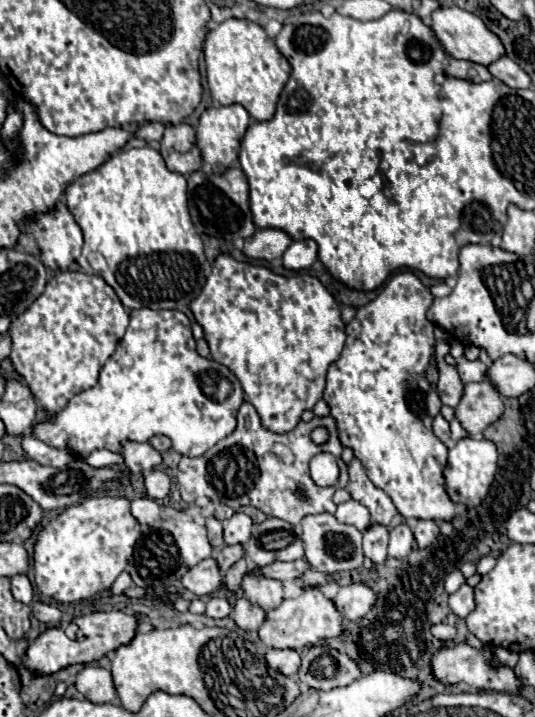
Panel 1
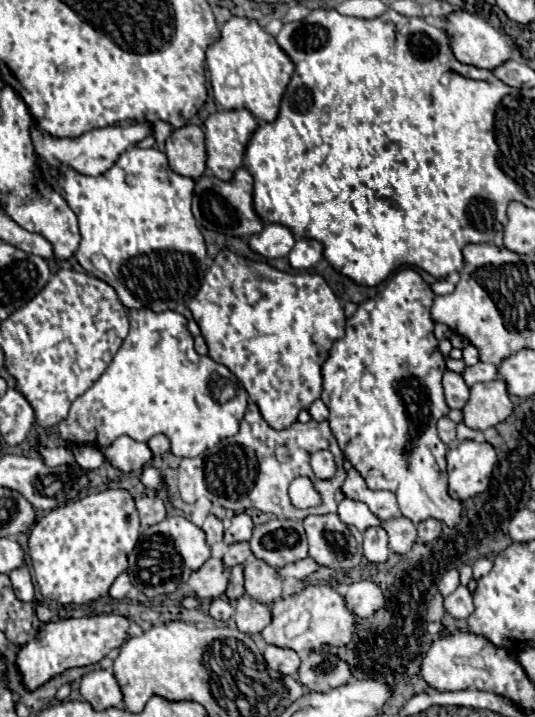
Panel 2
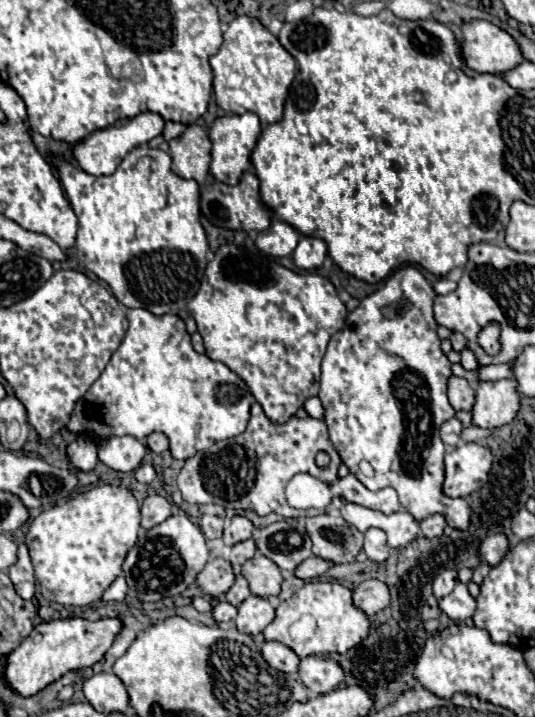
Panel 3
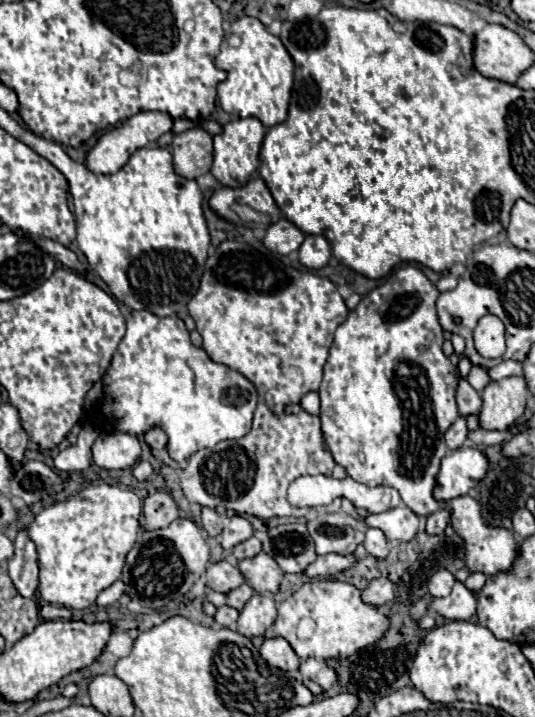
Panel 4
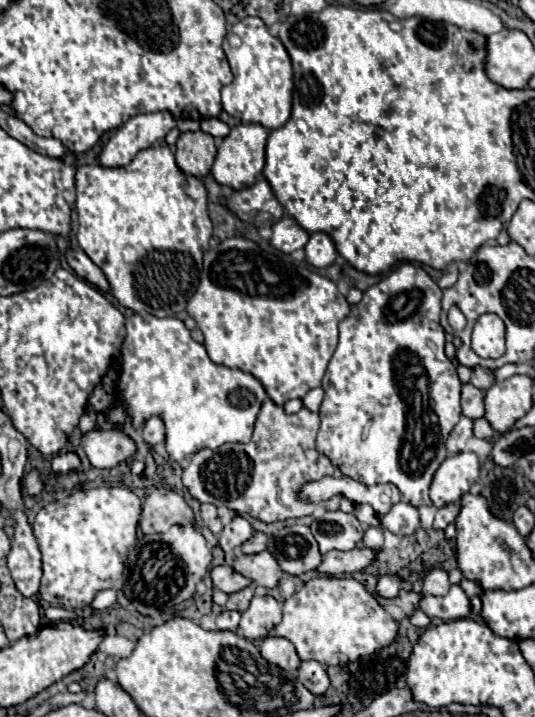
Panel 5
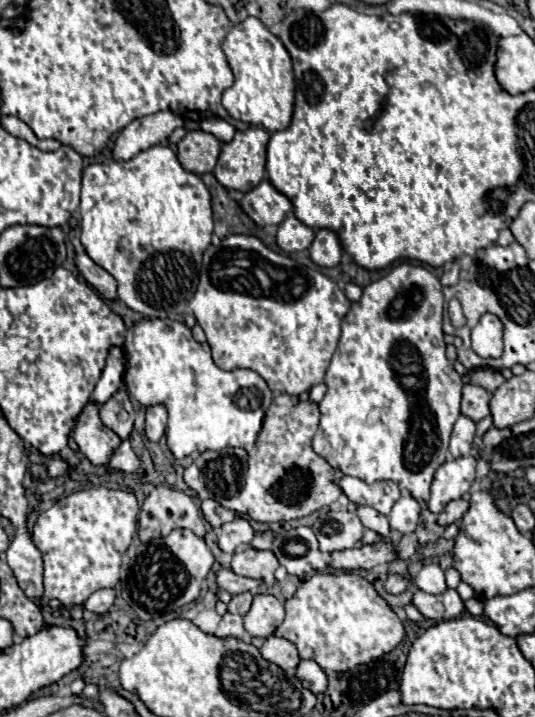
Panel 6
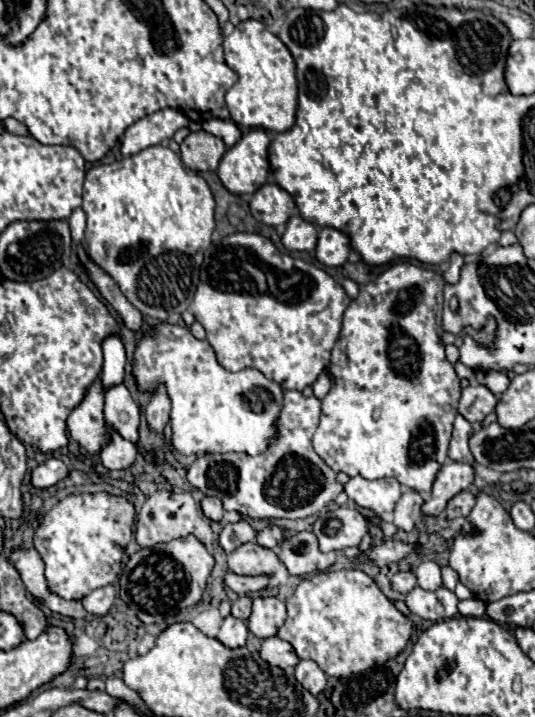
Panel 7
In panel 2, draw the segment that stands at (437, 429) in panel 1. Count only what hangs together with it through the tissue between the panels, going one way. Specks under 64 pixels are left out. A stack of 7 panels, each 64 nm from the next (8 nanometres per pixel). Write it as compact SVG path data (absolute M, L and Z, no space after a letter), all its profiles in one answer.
M448 416L438 420L438 436L446 446L456 444L456 422L452 422Z

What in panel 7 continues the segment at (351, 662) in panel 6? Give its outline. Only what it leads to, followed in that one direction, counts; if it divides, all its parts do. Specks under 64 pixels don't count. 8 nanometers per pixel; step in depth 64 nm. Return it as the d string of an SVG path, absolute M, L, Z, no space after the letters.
M362 570L320 572L304 578L286 600L288 618L278 638L290 642L298 658L308 658L334 678L350 678L396 658L414 632L410 616L398 612Z

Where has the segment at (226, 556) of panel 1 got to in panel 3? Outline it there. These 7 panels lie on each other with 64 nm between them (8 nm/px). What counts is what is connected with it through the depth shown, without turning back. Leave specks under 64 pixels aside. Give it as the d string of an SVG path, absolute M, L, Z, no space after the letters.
M254 538L244 540L244 542L240 542L240 544L234 544L234 546L232 546L232 554L230 554L232 566L234 566L234 568L242 566L244 560L248 560L248 558L252 558L252 556L256 554L256 550L258 550L258 548L256 548Z

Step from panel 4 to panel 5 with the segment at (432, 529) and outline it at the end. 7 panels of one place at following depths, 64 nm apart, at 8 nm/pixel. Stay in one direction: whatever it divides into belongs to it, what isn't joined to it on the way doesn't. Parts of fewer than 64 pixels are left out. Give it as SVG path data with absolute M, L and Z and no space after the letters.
M452 502L452 504L446 504L444 508L440 508L436 512L436 518L434 518L434 528L444 530L448 524L452 524L458 518L458 512L460 512L460 504L458 502Z

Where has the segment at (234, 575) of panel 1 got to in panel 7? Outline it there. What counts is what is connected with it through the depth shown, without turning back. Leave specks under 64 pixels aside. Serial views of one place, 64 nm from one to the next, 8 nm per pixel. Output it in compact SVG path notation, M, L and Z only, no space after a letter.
M240 596L236 602L232 602L232 616L248 620L250 614L252 614L252 600L248 596Z

